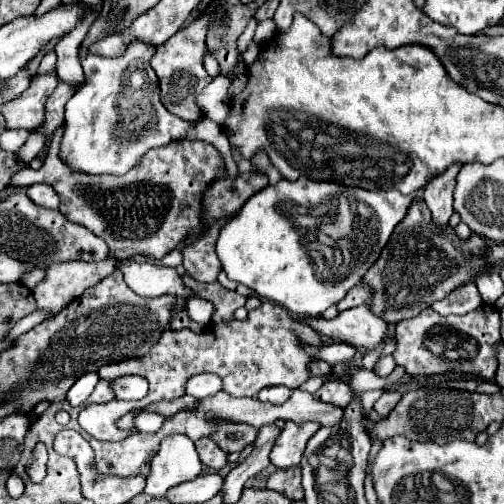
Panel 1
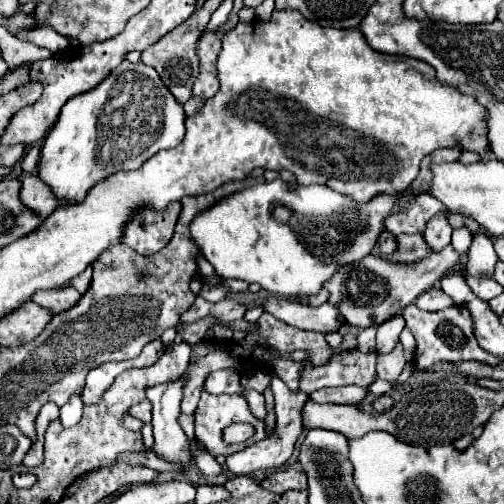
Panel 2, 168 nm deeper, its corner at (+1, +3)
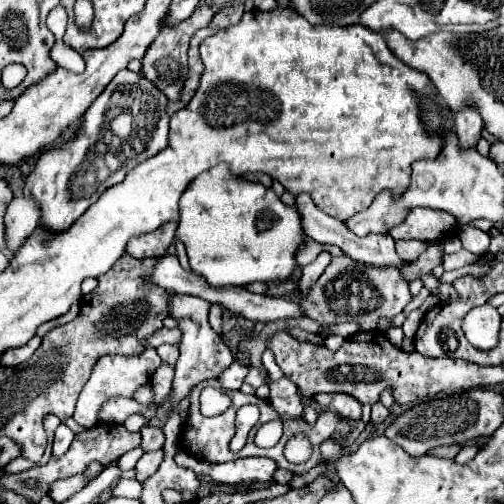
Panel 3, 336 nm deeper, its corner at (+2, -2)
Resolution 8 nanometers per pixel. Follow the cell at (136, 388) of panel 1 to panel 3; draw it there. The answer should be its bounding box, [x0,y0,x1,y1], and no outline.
[167,293,233,415]

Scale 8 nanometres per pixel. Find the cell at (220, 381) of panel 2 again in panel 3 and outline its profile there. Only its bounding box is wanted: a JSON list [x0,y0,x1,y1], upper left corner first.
[219,361,249,389]

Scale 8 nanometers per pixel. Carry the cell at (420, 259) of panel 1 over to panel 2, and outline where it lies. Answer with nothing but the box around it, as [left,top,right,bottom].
[378,232,432,264]

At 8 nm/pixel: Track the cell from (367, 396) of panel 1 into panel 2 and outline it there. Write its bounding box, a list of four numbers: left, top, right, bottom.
[357,327,376,353]

